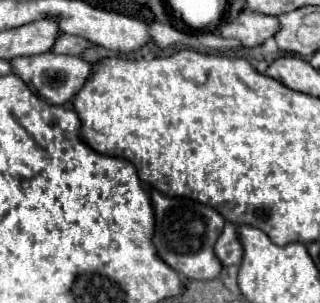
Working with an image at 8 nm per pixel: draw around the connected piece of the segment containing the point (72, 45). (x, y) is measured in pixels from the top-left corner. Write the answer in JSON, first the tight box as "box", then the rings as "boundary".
{"box":[52,34,90,56],"boundary":[[[62,34],[52,52],[58,52],[58,54],[70,54],[70,56],[80,56],[84,54],[86,50],[90,48],[90,42],[86,38],[76,38],[76,36],[70,36],[70,34]]]}

